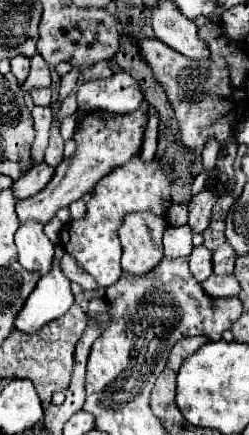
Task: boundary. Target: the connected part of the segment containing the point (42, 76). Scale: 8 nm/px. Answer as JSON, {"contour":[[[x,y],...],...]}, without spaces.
{"contour":[[[33,55],[31,57],[31,73],[23,85],[23,91],[29,91],[33,87],[49,87],[51,85],[51,77],[49,77],[49,67],[43,61],[41,55]]]}

